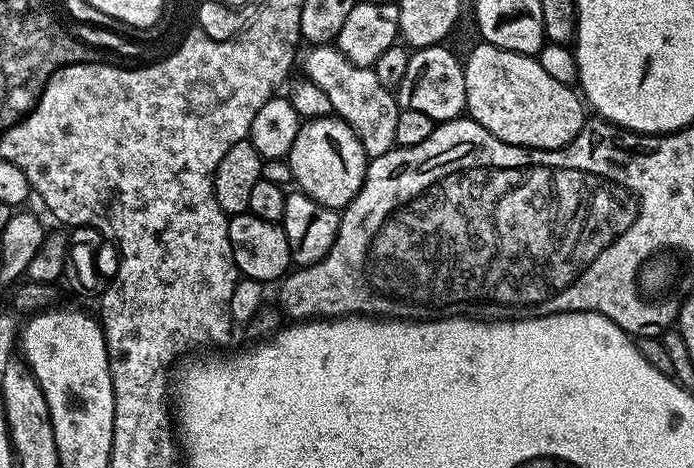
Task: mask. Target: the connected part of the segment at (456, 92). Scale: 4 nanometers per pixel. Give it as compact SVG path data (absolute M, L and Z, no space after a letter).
M444 44L415 49L411 53L400 84L394 89L394 95L401 108L418 110L429 116L433 122L457 119L468 107L461 57L456 57Z

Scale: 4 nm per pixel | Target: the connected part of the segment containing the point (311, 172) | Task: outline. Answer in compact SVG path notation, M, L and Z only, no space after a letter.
M335 115L319 116L316 120L304 120L298 130L298 138L294 138L294 146L286 157L288 168L292 171L295 187L314 198L322 206L342 210L358 194L364 185L364 175L368 172L369 157L364 154L364 147L356 132L347 122Z

